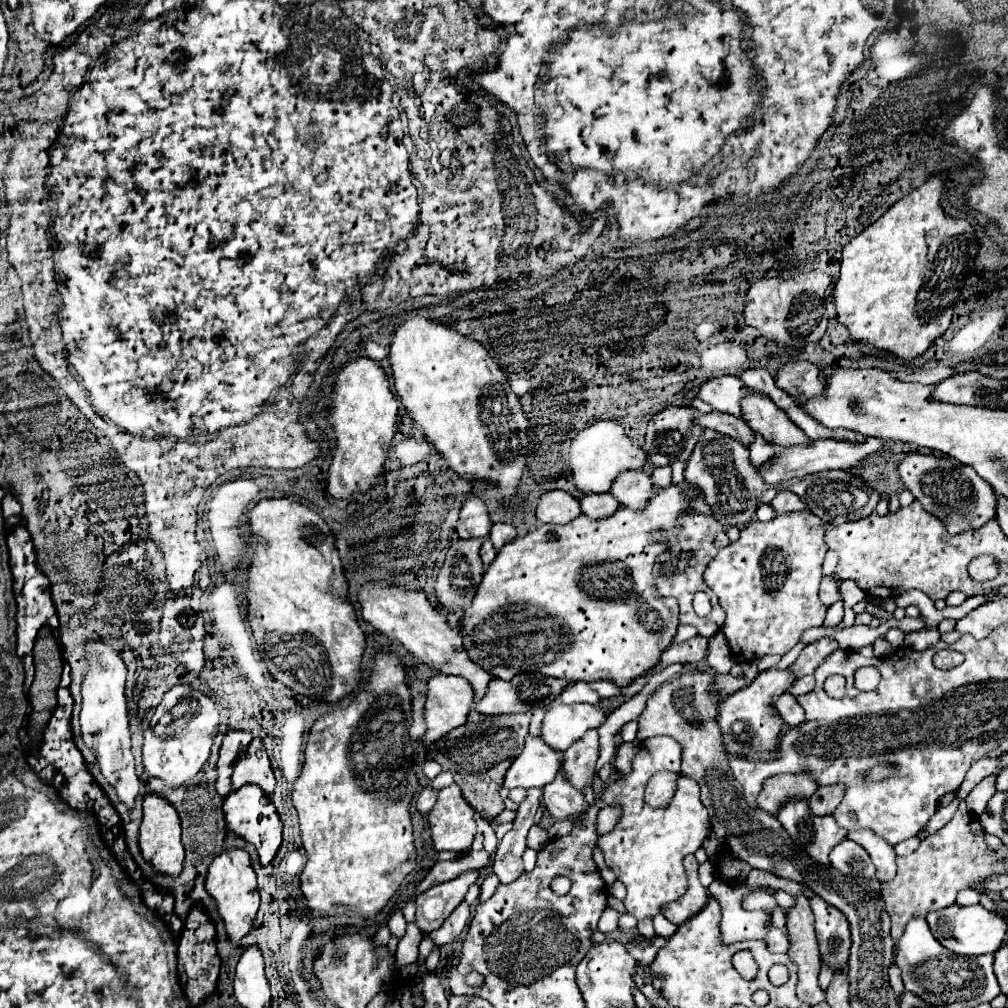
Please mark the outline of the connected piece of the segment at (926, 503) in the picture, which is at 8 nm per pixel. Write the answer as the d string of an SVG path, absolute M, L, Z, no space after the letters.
M907 455L899 463L899 477L905 483L905 487L913 493L913 497L925 507L925 511L937 515L943 519L947 525L947 531L951 535L967 531L967 529L977 529L989 519L995 517L995 505L997 505L997 495L993 487L985 479L981 479L973 467L969 465L959 465L949 471L941 469L945 463L953 463L951 459L937 459L931 455Z

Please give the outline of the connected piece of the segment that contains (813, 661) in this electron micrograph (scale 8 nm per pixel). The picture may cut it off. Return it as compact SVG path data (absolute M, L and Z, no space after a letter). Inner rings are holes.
M819 639L815 643L809 643L803 651L801 651L797 660L789 667L789 671L793 673L795 681L805 677L805 675L811 675L817 667L817 663L821 663L823 655L829 655L829 651L835 651L839 649L839 643L835 639Z

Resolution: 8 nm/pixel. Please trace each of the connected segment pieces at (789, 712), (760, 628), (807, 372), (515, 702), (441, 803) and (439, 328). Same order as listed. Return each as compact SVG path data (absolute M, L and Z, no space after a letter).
M783 693L777 699L775 709L777 709L777 713L783 717L783 721L787 725L797 725L797 723L803 723L805 721L805 715L803 715L801 707L795 703L795 697L789 695L789 693Z
M809 509L777 515L773 521L751 521L741 529L741 537L719 551L705 571L705 583L719 597L719 605L725 609L723 633L731 651L741 659L757 659L767 653L785 655L799 643L799 637L809 627L823 625L827 607L819 601L821 565L827 553L823 541L825 525Z
M789 361L783 363L775 373L775 383L791 397L797 397L801 403L813 395L819 395L825 389L825 381L819 375L819 369L809 361Z
M521 673L511 681L491 679L485 697L479 703L473 703L473 711L485 715L503 715L503 713L521 713L527 709L529 701L541 699L549 693L559 695L567 683L563 679L543 677L537 673Z
M453 783L439 791L437 803L427 815L431 841L435 849L467 853L477 833L473 809Z
M415 315L391 335L389 363L395 391L401 397L407 413L415 423L421 425L425 437L447 459L449 467L465 477L495 479L495 483L503 487L505 497L515 495L523 475L525 455L529 451L529 421L523 415L519 397L507 383L507 375L493 363L487 349L449 325Z

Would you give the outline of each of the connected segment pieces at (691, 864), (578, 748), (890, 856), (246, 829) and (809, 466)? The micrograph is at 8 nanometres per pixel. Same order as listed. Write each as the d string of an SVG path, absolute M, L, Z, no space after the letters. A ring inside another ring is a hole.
M687 855L683 859L683 865L685 865L685 873L687 873L687 891L685 895L679 899L679 901L673 901L673 903L667 903L663 905L661 913L675 925L681 925L685 921L689 921L693 915L697 915L709 901L709 893L707 889L701 885L699 877L697 877L697 859L695 855Z
M589 729L579 741L575 741L569 751L565 751L565 773L567 779L577 787L583 789L593 781L595 775L595 761L599 757L599 735L597 729Z
M849 831L847 833L849 839L853 839L855 843L859 843L873 859L875 867L877 867L877 879L881 883L887 883L895 877L895 851L889 843L885 843L881 837L873 835L873 831Z
M245 785L239 791L233 791L229 797L225 797L223 813L225 813L227 831L235 833L235 835L243 837L247 843L251 843L259 853L261 865L269 865L281 845L281 821L279 821L279 815L275 811L269 795L265 795L259 787Z
M865 437L863 441L841 441L841 439L815 439L807 445L793 445L789 449L781 449L781 459L769 467L769 471L759 471L765 483L785 483L791 479L803 479L805 475L827 471L827 469L851 469L861 463L867 455L877 453L885 447L885 439Z

